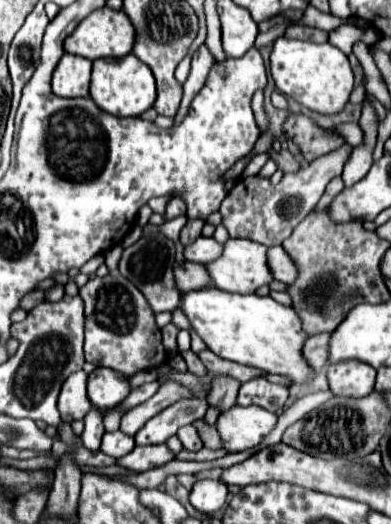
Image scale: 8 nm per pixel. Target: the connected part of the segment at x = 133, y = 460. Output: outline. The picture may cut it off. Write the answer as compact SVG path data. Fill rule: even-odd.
M166 444L158 446L136 446L130 454L118 460L118 466L134 470L134 472L146 472L158 466L164 466L174 460L174 452L168 450Z

